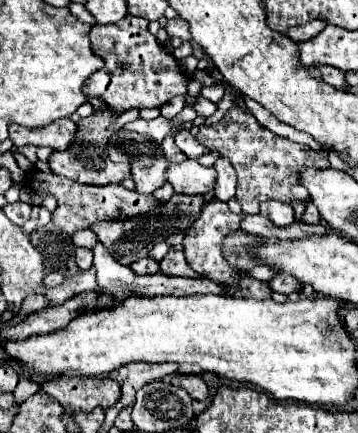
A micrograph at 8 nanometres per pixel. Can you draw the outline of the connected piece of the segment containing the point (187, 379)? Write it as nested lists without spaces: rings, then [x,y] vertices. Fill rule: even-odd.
[[[175,374],[171,378],[171,384],[185,388],[191,394],[191,398],[195,398],[195,400],[205,400],[209,396],[209,388],[207,388],[205,380],[195,374]]]

